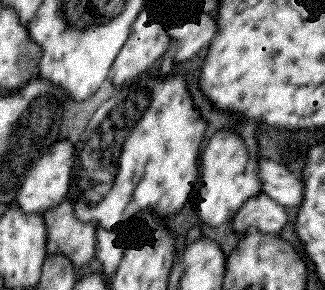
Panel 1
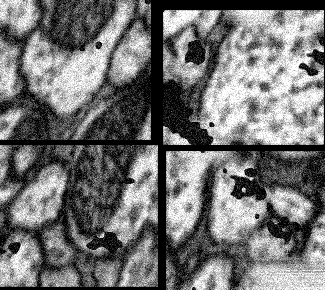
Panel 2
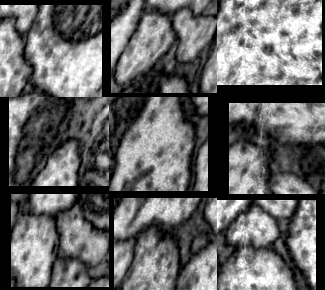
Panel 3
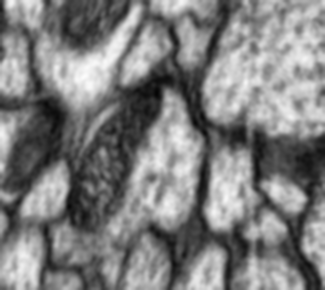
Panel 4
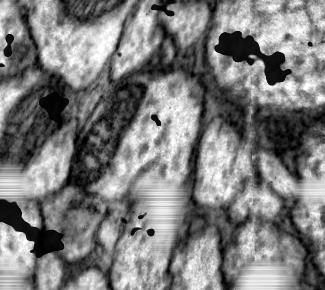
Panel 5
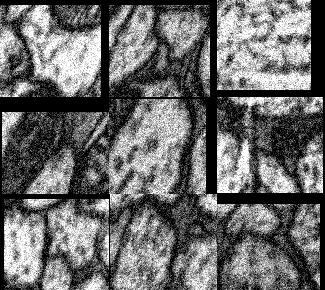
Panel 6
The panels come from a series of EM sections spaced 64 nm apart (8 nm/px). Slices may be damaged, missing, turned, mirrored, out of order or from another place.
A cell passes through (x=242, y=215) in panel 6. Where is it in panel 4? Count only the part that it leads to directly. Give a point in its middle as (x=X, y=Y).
(x=267, y=230)

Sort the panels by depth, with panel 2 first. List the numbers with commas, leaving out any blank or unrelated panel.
2, 4, 3, 1, 6, 5

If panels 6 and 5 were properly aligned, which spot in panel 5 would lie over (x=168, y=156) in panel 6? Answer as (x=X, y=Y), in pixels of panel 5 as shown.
(x=179, y=154)

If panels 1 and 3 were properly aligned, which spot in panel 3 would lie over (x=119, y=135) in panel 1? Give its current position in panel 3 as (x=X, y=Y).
(x=109, y=132)

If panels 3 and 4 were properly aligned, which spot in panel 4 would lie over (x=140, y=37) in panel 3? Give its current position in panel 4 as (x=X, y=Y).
(x=138, y=41)

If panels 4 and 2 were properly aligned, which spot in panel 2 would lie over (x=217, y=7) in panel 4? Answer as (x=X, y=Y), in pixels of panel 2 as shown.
(x=215, y=17)

